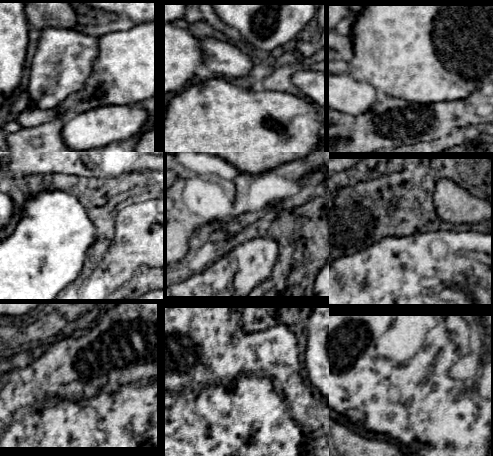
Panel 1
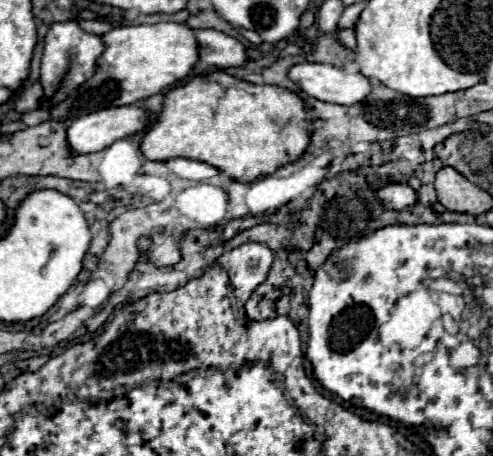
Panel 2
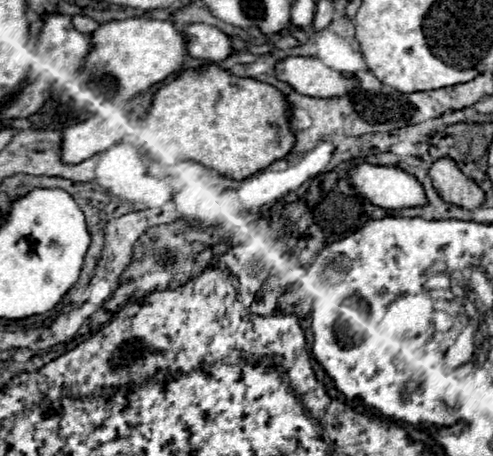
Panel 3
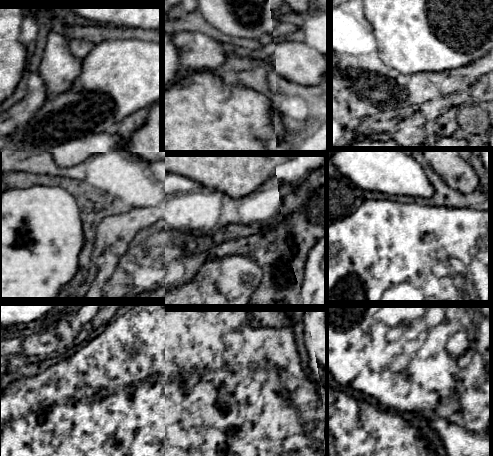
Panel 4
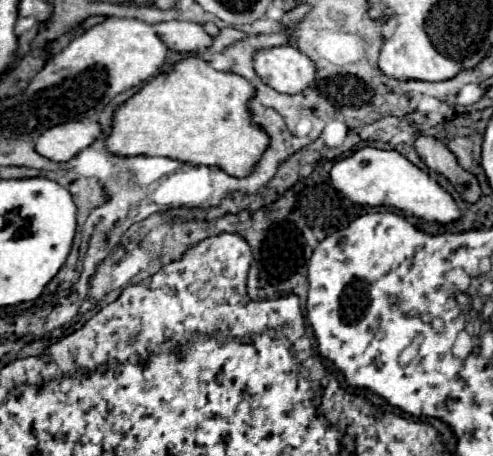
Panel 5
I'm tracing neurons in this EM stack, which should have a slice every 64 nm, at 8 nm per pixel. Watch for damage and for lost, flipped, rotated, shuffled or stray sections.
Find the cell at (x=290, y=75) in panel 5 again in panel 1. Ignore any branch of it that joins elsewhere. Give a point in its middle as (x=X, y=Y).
(x=339, y=92)

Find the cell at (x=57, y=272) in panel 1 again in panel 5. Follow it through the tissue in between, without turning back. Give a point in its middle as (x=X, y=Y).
(x=20, y=232)

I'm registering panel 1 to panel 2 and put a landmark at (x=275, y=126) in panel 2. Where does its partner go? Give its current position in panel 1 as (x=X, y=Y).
(x=270, y=130)

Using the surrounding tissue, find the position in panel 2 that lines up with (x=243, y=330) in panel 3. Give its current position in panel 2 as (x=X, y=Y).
(x=239, y=327)

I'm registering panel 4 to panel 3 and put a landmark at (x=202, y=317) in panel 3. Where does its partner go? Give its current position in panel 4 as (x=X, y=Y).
(x=195, y=333)

